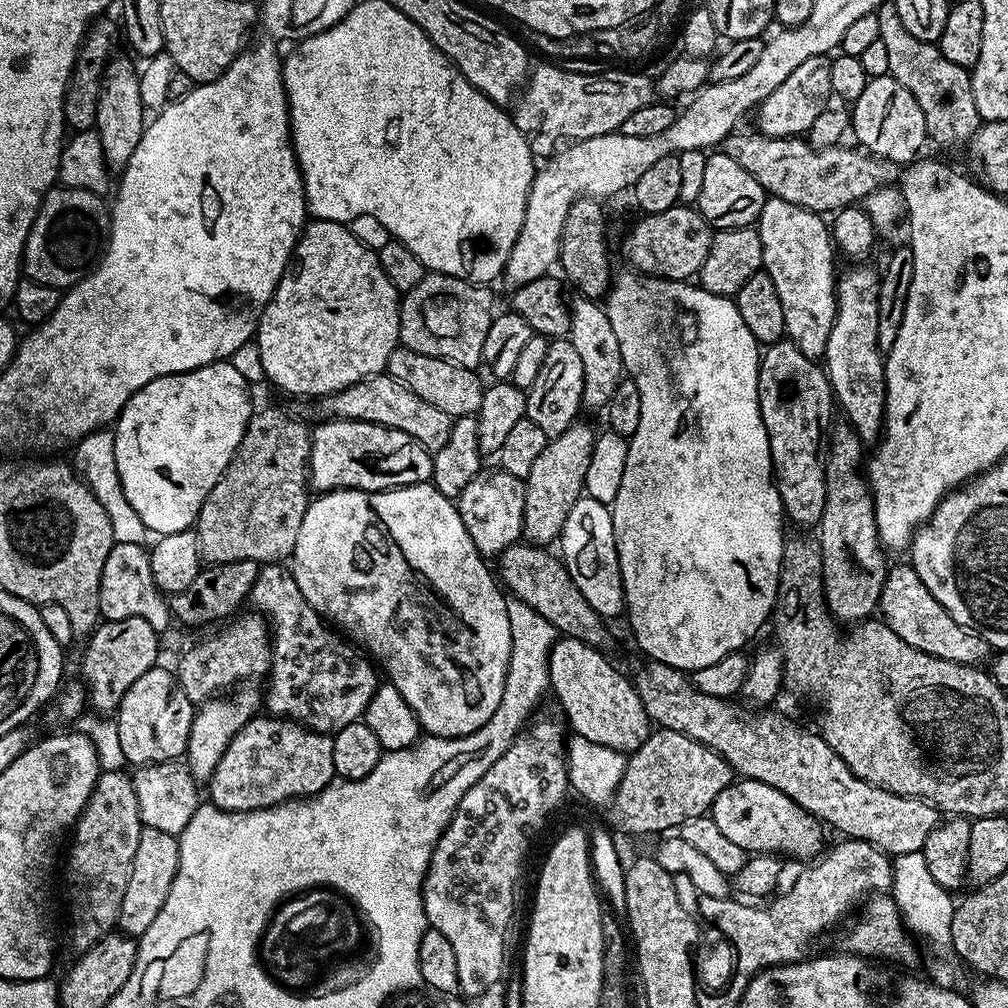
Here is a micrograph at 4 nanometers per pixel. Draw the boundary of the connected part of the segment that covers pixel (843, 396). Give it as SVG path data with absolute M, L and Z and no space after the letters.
M848 266L836 281L836 321L830 330L830 342L822 357L835 403L845 412L847 423L865 445L879 441L884 431L884 356L878 346L878 302L880 272L868 266Z

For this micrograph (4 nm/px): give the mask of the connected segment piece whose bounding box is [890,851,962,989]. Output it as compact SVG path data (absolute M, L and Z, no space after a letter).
M911 851L910 854L893 857L890 895L899 908L905 927L921 941L926 940L934 950L937 958L930 966L931 981L940 988L953 989L956 986L960 968L962 969L952 948L950 933L956 902L951 898L953 895L947 889L938 886L938 882L931 877L923 851Z

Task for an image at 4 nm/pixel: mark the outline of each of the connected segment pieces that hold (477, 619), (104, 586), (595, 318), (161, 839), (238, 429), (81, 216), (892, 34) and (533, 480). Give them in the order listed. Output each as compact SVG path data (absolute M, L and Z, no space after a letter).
M430 482L407 484L405 488L387 488L384 492L359 492L356 488L342 488L338 492L317 495L309 503L302 518L302 530L298 530L298 542L290 557L290 571L298 582L298 590L302 590L302 598L306 598L306 602L314 606L320 617L335 625L349 641L355 642L361 649L368 648L364 649L367 655L379 665L382 672L384 667L384 672L388 675L385 676L387 683L393 684L398 694L402 694L406 706L410 706L421 729L427 735L446 737L469 736L486 726L494 710L498 710L504 693L506 670L510 662L508 600L493 569L491 572L484 564L487 564L485 557L481 556L474 546L470 534L466 534L466 526L462 526L460 511L455 503L449 497L443 496Z
M113 543L106 558L106 566L102 566L100 614L104 620L146 618L146 622L150 622L158 634L164 634L174 617L165 593L154 582L154 574L150 574L148 553L149 549L142 544Z
M573 295L570 300L570 330L567 340L574 346L578 359L582 362L582 405L585 409L607 409L610 394L618 387L618 382L625 379L622 349L614 335L614 326L610 326L607 307L590 297Z
M141 827L140 841L138 848L134 850L132 868L128 872L128 884L124 887L124 897L120 903L118 928L121 933L139 938L148 929L150 922L158 916L158 910L168 897L168 887L176 876L179 849L180 841L177 837L162 830Z
M221 362L154 378L154 382L146 382L126 402L114 422L114 458L118 462L118 478L122 478L122 490L126 490L130 506L134 506L149 533L165 536L187 532L195 525L202 502L206 502L230 458L234 458L252 417L254 405L248 391L248 380L238 374L236 367L231 362Z
M53 186L48 191L40 203L40 209L24 243L22 272L27 279L67 290L73 288L79 280L83 280L99 264L100 259L104 257L104 249L108 247L108 233L112 231L109 205L100 200L103 199L97 193L77 188Z
M891 2L881 3L876 17L880 41L886 45L886 55L890 58L889 73L902 82L902 86L914 94L918 106L922 106L928 140L944 148L952 148L955 144L967 145L982 123L978 106L974 106L971 71L954 66L954 62L942 54L939 43L914 38L914 34L902 26L902 18L898 18L898 10Z
M577 422L572 424L562 435L549 439L549 442L530 469L530 474L524 477L524 530L523 539L537 546L552 546L559 541L562 526L566 526L566 518L583 495L587 467L590 466L590 454L593 453L595 430Z

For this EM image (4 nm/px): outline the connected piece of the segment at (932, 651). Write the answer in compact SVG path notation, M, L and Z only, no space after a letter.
M893 563L889 567L888 576L884 579L882 586L878 612L884 623L890 626L890 630L894 630L894 634L898 634L898 638L902 638L902 642L906 642L934 658L953 660L959 664L973 666L983 665L985 663L983 660L989 659L989 644L977 632L954 622L954 618L950 618L950 614L940 605L938 598L934 598L934 594L930 594L930 590L926 590L922 578L918 578L911 563Z

